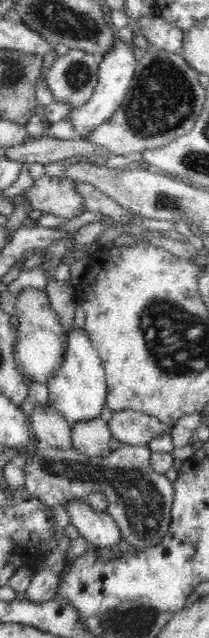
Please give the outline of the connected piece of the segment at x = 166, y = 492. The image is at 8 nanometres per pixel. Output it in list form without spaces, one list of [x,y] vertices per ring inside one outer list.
[[[38,440],[36,450],[28,455],[24,465],[26,489],[51,508],[67,506],[74,500],[85,502],[91,494],[103,494],[108,513],[118,524],[128,545],[135,549],[151,549],[169,534],[175,489],[165,473],[151,468],[149,457],[148,445],[121,443],[110,455],[100,458],[83,455],[73,448],[54,448]]]

